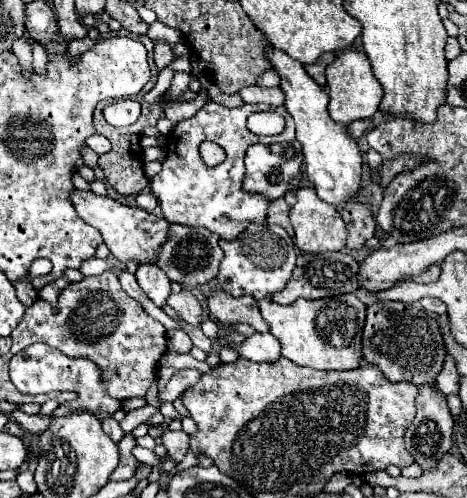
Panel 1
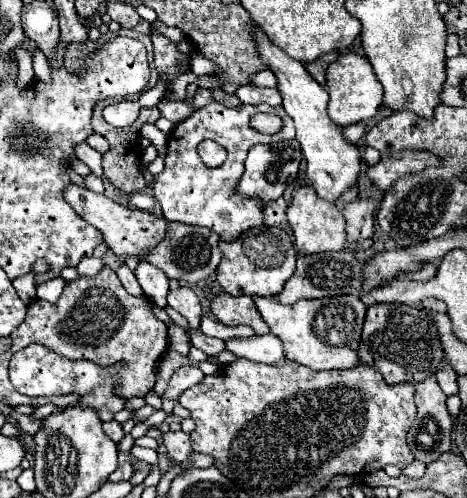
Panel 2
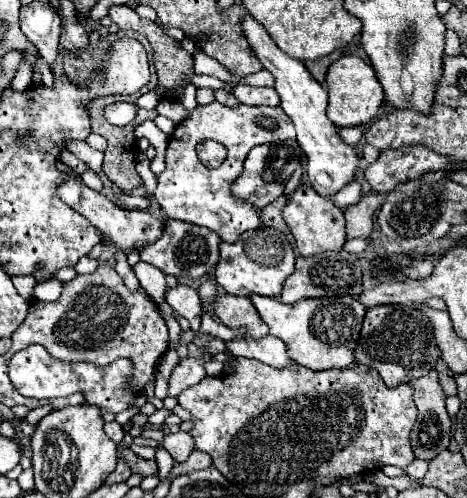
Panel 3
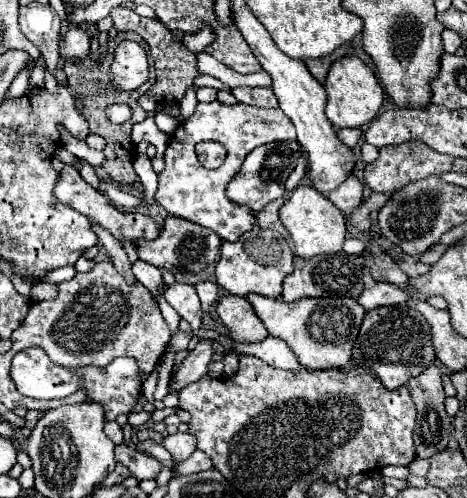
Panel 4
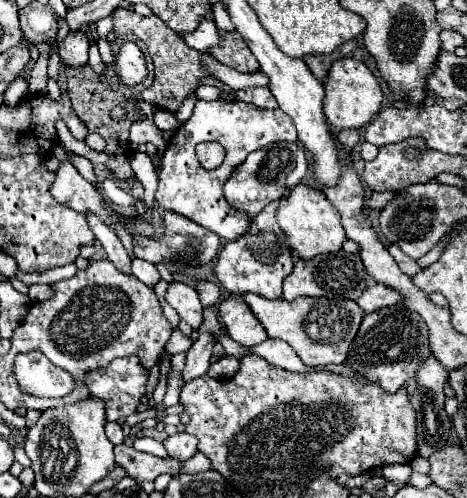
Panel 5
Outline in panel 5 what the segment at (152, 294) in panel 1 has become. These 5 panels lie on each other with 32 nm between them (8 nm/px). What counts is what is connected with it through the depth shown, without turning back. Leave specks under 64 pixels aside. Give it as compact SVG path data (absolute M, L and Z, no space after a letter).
M134 258L134 260L132 260L132 274L134 274L140 282L144 282L144 284L148 284L148 286L154 286L154 284L160 280L160 274L158 274L156 266L150 264L150 262L146 262L146 260L140 260L140 258Z

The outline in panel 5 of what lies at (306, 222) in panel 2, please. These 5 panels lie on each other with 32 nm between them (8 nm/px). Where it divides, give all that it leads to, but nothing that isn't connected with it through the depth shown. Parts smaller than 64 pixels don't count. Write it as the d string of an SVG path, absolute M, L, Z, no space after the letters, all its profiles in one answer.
M298 184L294 186L286 198L280 200L280 208L276 212L276 220L284 236L288 238L288 244L292 250L302 258L310 260L318 254L328 254L328 252L338 252L342 248L342 242L346 238L344 228L340 224L340 216L336 210L330 208L326 196L320 190L314 190L310 186Z

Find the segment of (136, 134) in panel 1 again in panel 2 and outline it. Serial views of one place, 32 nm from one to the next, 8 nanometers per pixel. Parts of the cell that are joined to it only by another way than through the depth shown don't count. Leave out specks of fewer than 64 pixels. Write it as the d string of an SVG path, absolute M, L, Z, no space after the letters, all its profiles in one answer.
M108 100L96 102L96 104L94 104L94 114L92 114L92 128L94 128L94 132L96 132L96 134L102 134L102 136L110 142L110 148L108 148L108 152L104 154L104 160L102 160L104 176L106 176L118 190L132 194L132 192L136 192L136 190L146 188L146 182L144 182L144 178L142 178L142 174L140 174L140 170L138 170L140 158L142 158L142 148L138 146L138 128L140 128L144 122L156 122L156 120L160 118L160 112L158 112L158 108L150 108L150 110L142 108L140 114L138 114L138 118L136 118L136 122L134 122L132 126L114 128L114 126L110 126L110 124L104 120L104 116L102 116L102 108L104 108L104 106L108 106Z

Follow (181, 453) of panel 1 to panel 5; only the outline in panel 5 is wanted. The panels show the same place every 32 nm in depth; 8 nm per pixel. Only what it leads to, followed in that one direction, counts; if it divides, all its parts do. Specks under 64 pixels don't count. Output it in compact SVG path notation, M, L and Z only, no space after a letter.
M186 432L184 434L174 434L174 436L168 436L164 440L164 448L168 450L170 458L176 458L176 460L184 462L198 452L198 440L196 440L196 436L190 436Z

